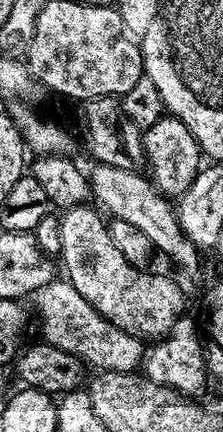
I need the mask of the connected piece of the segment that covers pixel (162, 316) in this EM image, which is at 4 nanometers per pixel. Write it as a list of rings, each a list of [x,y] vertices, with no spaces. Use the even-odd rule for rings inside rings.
[[[88,204],[74,205],[72,209],[62,210],[59,217],[61,251],[57,257],[61,262],[62,272],[63,269],[67,272],[64,273],[66,280],[70,281],[73,287],[77,287],[81,299],[89,302],[102,317],[109,319],[109,323],[121,327],[126,333],[134,333],[140,339],[148,339],[147,337],[162,339],[166,337],[185,313],[183,293],[179,290],[178,283],[163,275],[143,273],[147,271],[125,261],[121,251],[117,251],[117,246],[113,244],[113,239],[109,239],[108,222],[99,218],[100,210],[98,208],[95,208],[96,210],[91,208]]]

